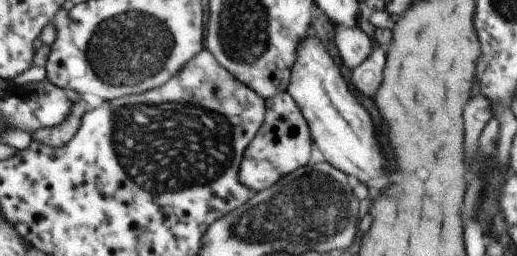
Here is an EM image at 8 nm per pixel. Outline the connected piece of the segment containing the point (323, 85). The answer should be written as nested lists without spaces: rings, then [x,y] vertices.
[[[317,37],[305,38],[299,45],[297,61],[290,77],[291,85],[286,91],[297,101],[308,123],[313,143],[319,147],[323,157],[343,173],[353,175],[363,183],[379,177],[385,161],[375,141],[369,113],[351,93],[339,67],[331,61],[332,58]]]

